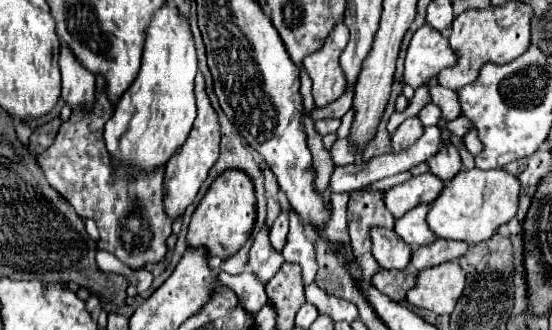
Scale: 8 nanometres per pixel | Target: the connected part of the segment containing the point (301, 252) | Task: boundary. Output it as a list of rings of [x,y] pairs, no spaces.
[[[286,206],[288,216],[290,216],[290,232],[288,232],[288,240],[286,246],[282,250],[282,256],[286,262],[294,262],[302,268],[302,280],[304,286],[314,282],[316,276],[316,260],[314,260],[314,248],[312,248],[312,240],[306,234],[306,230],[300,224],[300,218],[292,212],[290,206]]]

